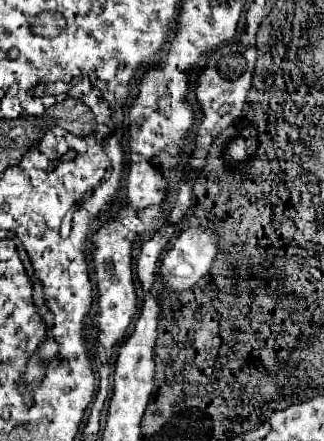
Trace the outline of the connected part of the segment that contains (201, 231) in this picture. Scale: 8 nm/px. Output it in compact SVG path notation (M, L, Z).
M187 228L165 252L161 278L167 292L189 290L205 276L217 256L217 236L205 228Z

